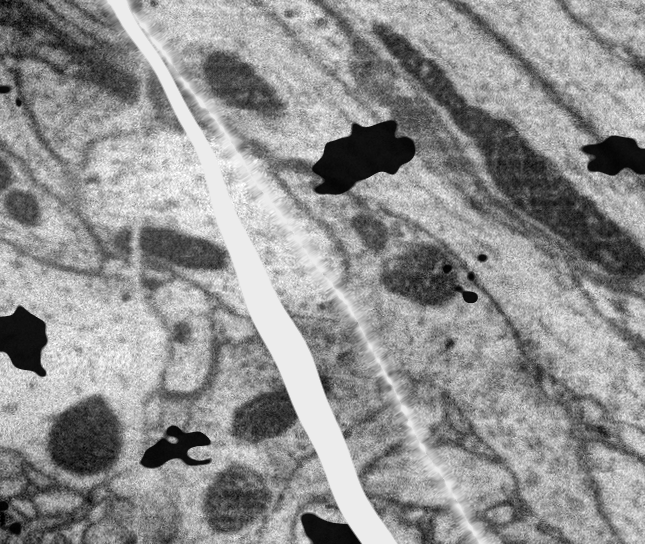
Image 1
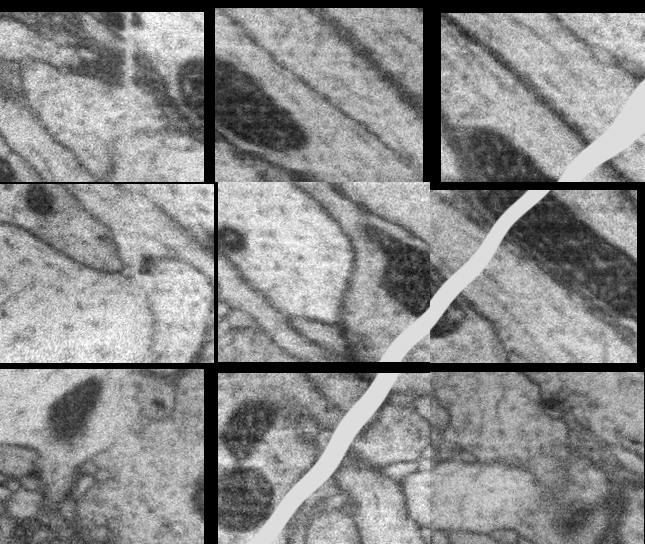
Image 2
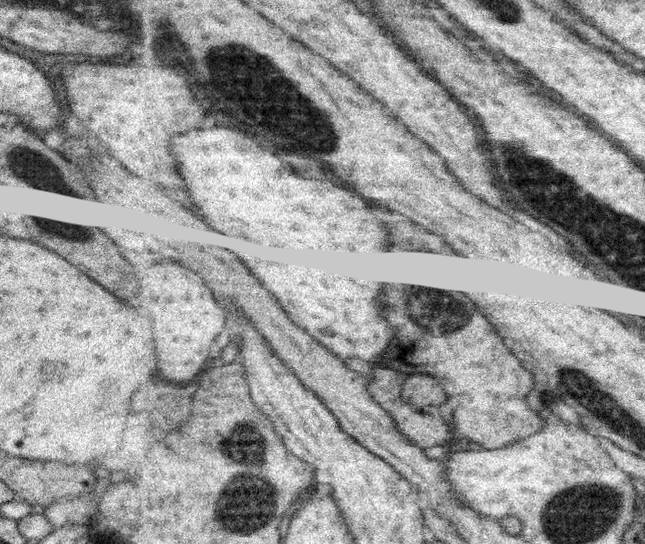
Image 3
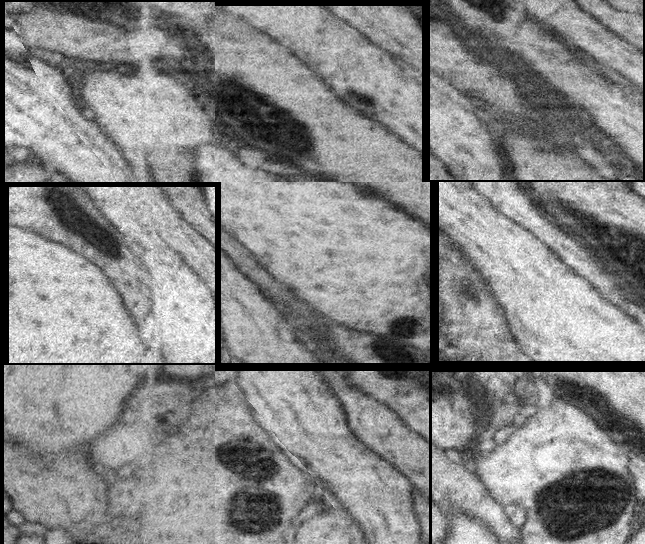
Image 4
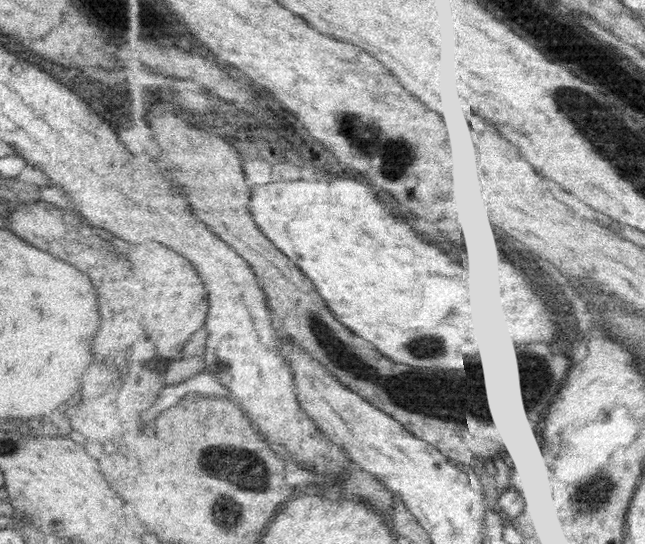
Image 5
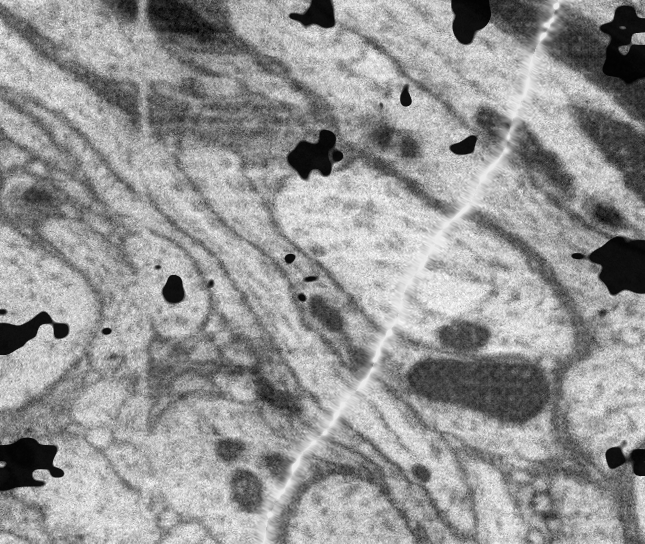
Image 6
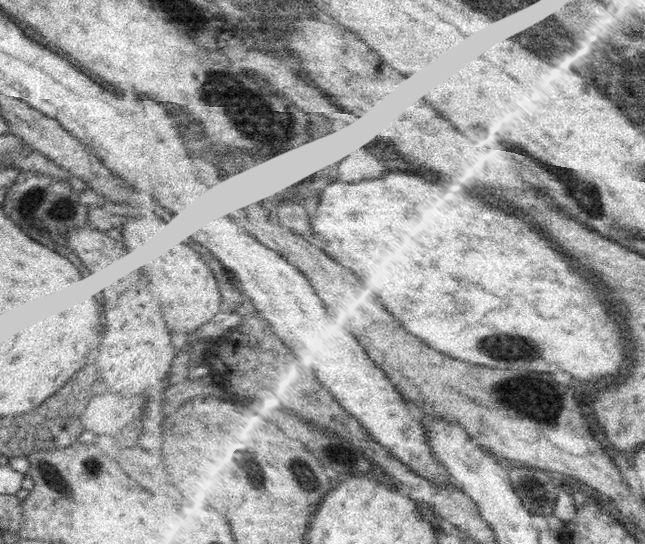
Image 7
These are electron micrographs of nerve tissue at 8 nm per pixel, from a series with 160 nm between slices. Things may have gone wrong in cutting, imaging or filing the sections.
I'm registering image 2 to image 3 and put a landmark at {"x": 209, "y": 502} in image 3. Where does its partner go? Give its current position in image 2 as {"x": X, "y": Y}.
{"x": 191, "y": 494}

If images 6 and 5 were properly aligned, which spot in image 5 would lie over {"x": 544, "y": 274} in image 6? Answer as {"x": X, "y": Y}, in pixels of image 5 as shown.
{"x": 555, "y": 267}

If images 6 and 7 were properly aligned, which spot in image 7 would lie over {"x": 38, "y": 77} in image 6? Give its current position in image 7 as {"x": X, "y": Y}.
{"x": 24, "y": 69}

